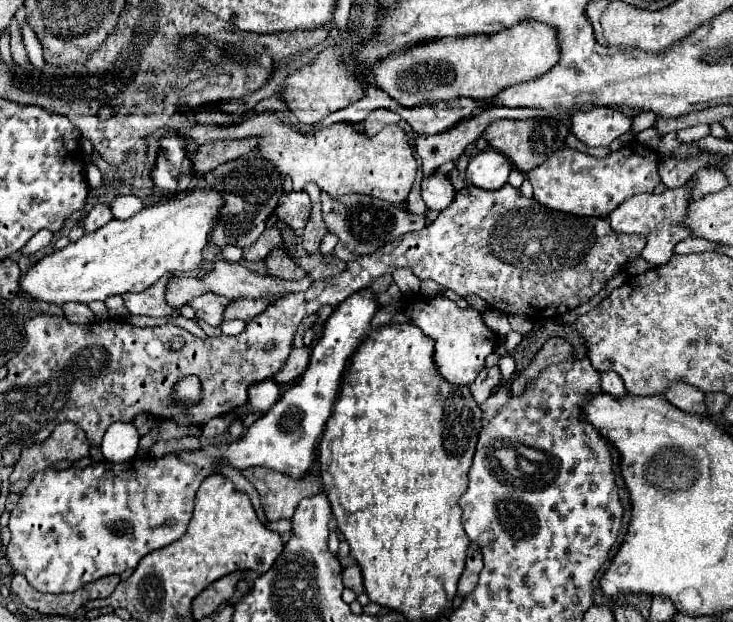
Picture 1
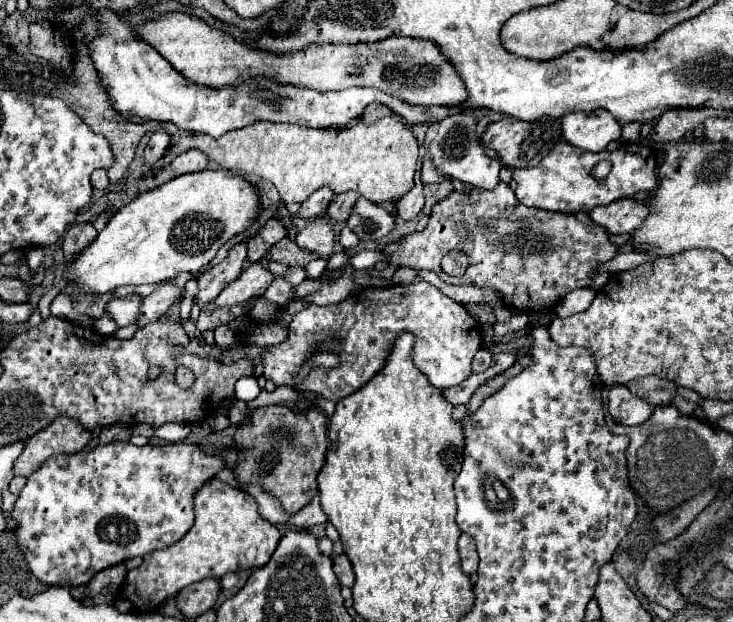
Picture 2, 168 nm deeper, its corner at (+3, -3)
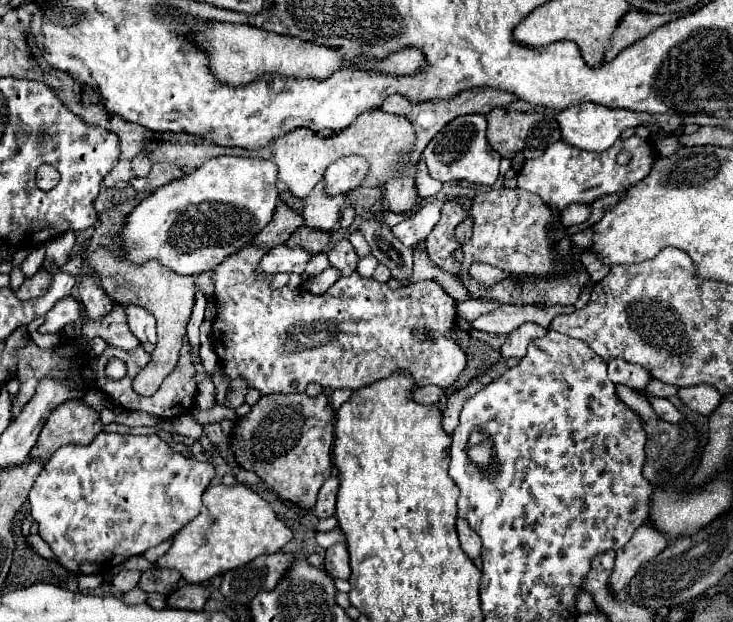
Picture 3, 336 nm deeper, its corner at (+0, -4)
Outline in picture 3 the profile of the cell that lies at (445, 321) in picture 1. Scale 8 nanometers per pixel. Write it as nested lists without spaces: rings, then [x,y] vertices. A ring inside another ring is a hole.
[[[259,245],[245,247],[213,269],[215,299],[219,305],[219,313],[213,319],[213,349],[227,377],[241,377],[249,387],[263,395],[271,395],[295,391],[303,393],[311,381],[331,389],[361,389],[373,381],[387,379],[395,371],[409,371],[417,387],[449,387],[465,369],[465,353],[447,337],[455,325],[455,301],[435,281],[419,281],[411,287],[393,291],[387,283],[351,273],[349,277],[337,279],[323,295],[313,295],[305,287],[289,289],[285,285],[281,289],[273,289],[269,275],[257,275],[257,265],[267,251],[267,247]],[[421,327],[431,331],[431,337],[425,341],[413,337],[413,329]]]

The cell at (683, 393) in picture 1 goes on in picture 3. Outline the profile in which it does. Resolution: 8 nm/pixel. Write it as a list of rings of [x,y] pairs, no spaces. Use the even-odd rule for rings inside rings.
[[[609,359],[609,377],[615,385],[627,385],[631,389],[645,389],[645,385],[651,381],[651,375],[633,363],[627,363],[623,359]]]

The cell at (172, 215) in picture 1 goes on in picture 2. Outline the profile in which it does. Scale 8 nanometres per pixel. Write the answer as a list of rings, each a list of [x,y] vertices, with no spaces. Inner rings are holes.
[[[204,170],[198,174],[184,174],[166,182],[154,190],[148,190],[122,206],[106,224],[106,228],[90,242],[72,262],[64,264],[64,282],[72,286],[76,294],[106,294],[120,286],[144,286],[158,284],[180,272],[198,272],[204,268],[230,238],[250,228],[258,216],[256,190],[248,186],[248,180],[234,170]]]

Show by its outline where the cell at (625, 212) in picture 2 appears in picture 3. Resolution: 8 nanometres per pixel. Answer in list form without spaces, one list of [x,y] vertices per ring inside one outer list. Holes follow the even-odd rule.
[[[575,203],[575,205],[569,205],[567,209],[561,211],[561,217],[559,217],[559,223],[563,227],[575,227],[575,225],[581,225],[589,219],[591,215],[591,209],[589,205],[581,205],[581,203]]]

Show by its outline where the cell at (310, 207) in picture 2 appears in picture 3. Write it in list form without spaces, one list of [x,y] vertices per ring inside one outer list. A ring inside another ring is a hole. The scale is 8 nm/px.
[[[347,155],[331,163],[325,171],[325,183],[329,195],[347,193],[363,183],[367,177],[369,163],[361,155]]]

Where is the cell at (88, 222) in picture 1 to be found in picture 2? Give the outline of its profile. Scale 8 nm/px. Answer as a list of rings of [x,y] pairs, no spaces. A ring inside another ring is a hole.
[[[82,222],[82,224],[74,224],[66,238],[64,238],[64,254],[66,254],[66,262],[74,258],[74,254],[78,254],[84,246],[88,246],[88,242],[92,242],[96,238],[96,228],[92,222]]]

